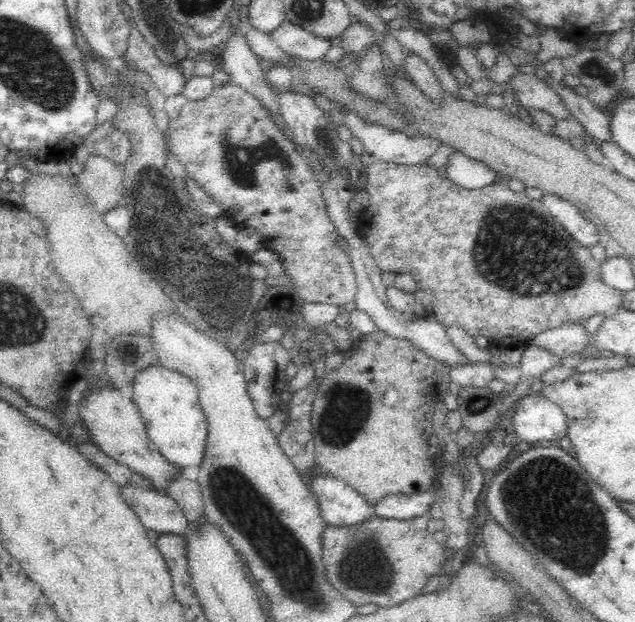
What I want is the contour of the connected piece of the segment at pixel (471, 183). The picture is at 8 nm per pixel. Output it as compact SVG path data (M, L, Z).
M458 151L448 157L448 167L449 172L444 176L464 189L480 189L485 185L490 185L497 181L496 177L498 174L491 167L488 167L484 162L476 161L470 157L466 157L466 155L461 155Z

